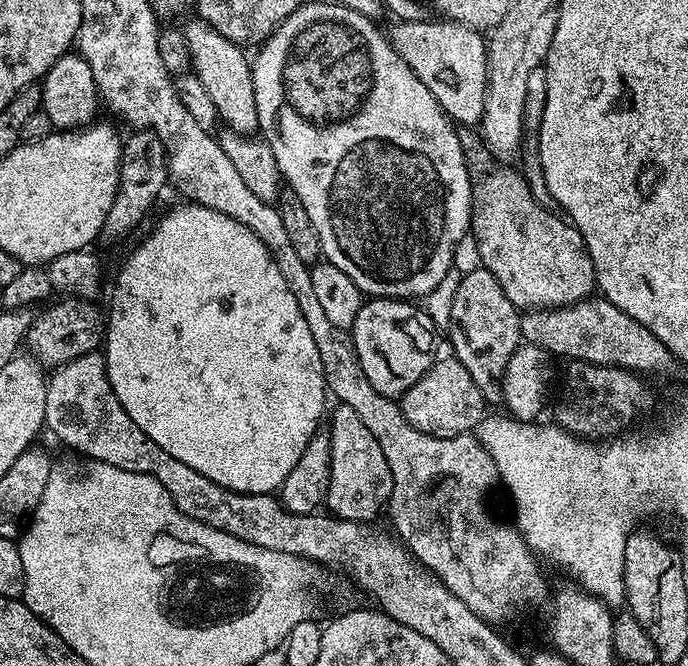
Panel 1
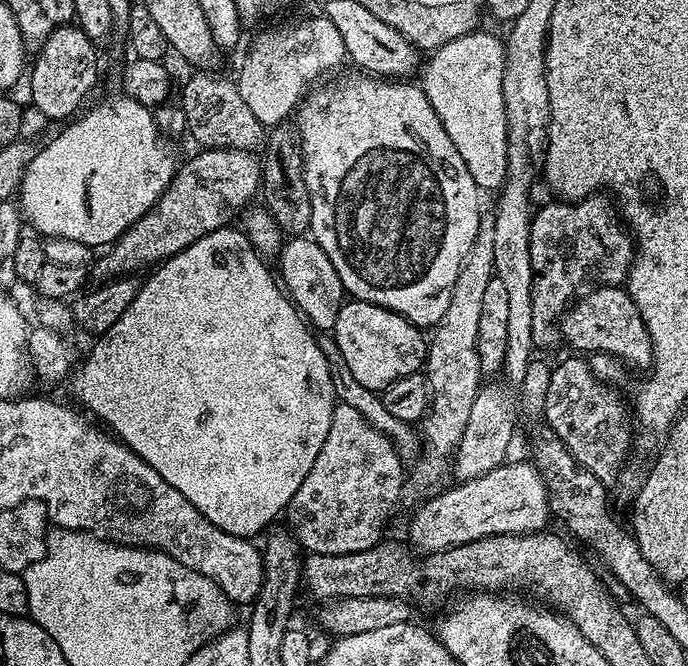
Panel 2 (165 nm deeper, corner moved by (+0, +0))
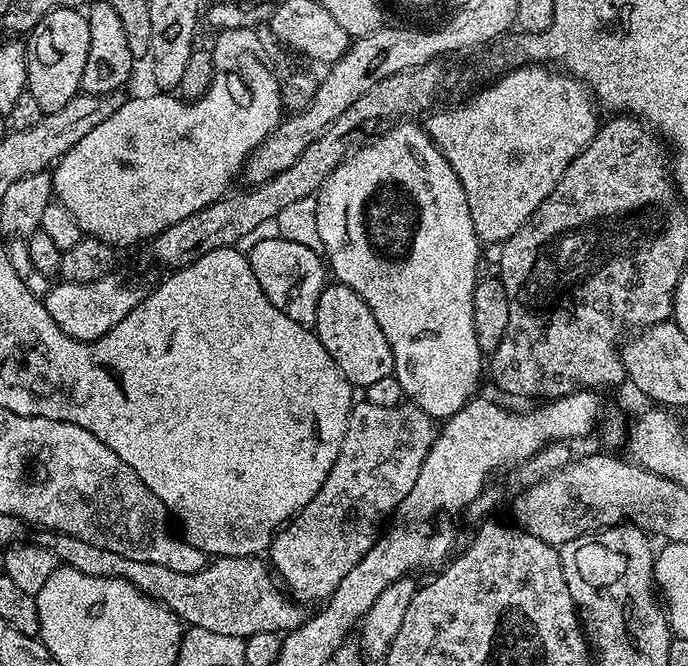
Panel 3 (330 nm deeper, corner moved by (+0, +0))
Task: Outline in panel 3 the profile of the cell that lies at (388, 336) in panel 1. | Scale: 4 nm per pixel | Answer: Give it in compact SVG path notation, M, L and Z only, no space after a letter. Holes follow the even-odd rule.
M332 282L322 290L314 331L322 346L326 346L326 354L334 358L338 370L342 370L349 384L357 389L366 390L370 382L393 375L394 354L390 342L386 342L386 334L382 334L382 326L378 326L378 318L374 318L370 306L345 284Z

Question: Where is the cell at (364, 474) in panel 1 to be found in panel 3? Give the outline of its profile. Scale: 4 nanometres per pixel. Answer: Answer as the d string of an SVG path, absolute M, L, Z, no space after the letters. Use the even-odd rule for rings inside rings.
M356 402L352 405L352 413L346 422L346 434L342 438L342 450L338 450L338 458L334 458L334 466L330 466L330 474L326 474L326 482L322 482L322 490L318 490L318 494L314 494L314 498L310 498L310 502L306 502L306 506L300 509L272 539L272 547L268 549L266 556L270 561L270 567L277 577L282 581L283 587L297 601L309 602L308 600L327 601L334 589L342 582L342 578L346 578L346 574L350 574L350 570L354 570L354 566L358 566L358 562L362 562L362 558L367 554L374 545L378 537L381 535L382 529L385 527L386 521L396 511L396 507L402 502L402 498L406 498L406 494L410 494L410 489L414 487L414 482L418 482L418 470L422 470L422 462L426 458L426 454L430 450L434 439L433 417L427 416L426 413L416 404L411 402L401 402L394 406L374 406L367 402Z

